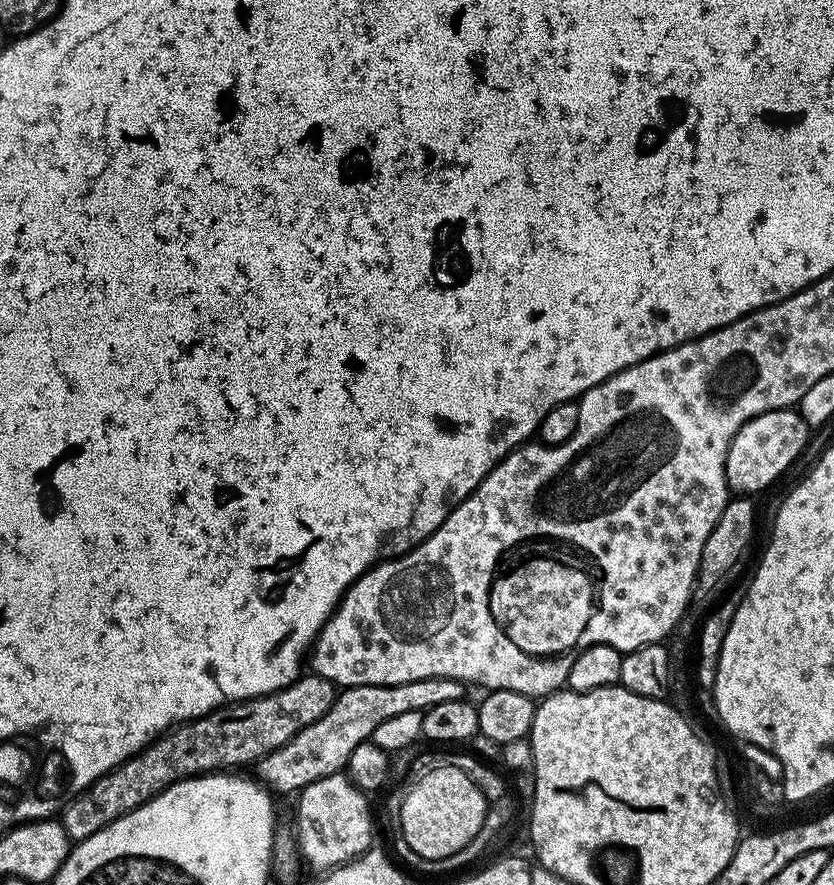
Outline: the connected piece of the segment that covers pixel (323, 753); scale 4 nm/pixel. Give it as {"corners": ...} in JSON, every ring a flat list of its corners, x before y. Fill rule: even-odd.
{"corners":[[418,678,418,682,402,682,398,686,354,686,343,689,330,710,318,718,318,722,306,726,294,734,290,742,256,761,255,775,259,783,273,793,298,794,310,786,310,782,318,782,318,778,330,778,335,772,344,772,350,754,354,754,357,746,369,743,374,730,378,730,382,722,395,718,397,714,406,714,409,710,425,713,441,702,463,700,465,696,465,685,454,678]]}

